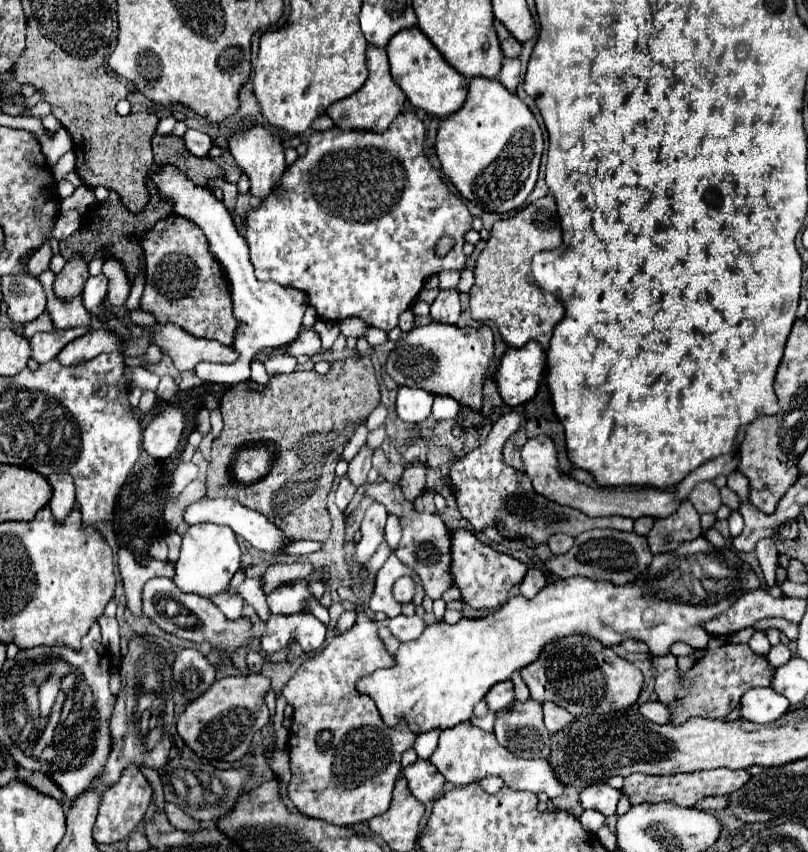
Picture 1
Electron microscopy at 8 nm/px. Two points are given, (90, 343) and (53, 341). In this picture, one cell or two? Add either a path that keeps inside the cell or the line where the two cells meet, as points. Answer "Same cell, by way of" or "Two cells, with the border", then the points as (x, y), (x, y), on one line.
Two cells, with the border (56, 359), (57, 354), (70, 341), (76, 340), (87, 334), (89, 330), (92, 330)

